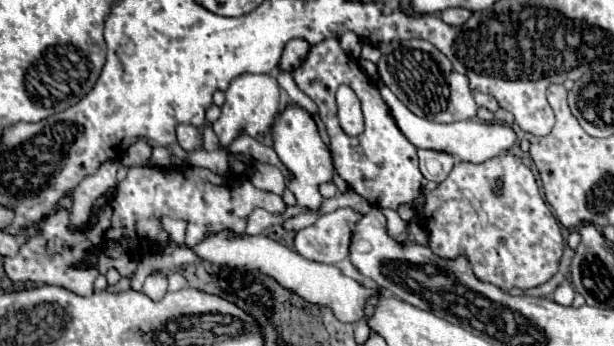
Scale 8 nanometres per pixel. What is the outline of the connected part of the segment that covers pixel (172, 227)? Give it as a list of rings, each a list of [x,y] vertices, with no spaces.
[[[164,217],[164,219],[162,219],[162,225],[164,225],[164,229],[170,233],[170,239],[172,239],[172,241],[176,241],[176,243],[182,247],[184,231],[186,231],[186,223],[184,223],[184,221],[178,221],[178,219]]]

